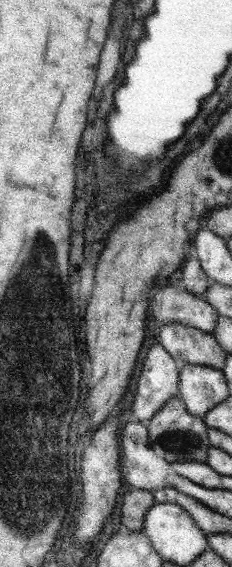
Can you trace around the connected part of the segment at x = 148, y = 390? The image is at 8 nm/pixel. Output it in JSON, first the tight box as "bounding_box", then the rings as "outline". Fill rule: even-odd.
{"bounding_box":[133,344,180,421],"outline":[[[159,344],[151,345],[140,372],[133,405],[135,421],[148,421],[170,398],[179,396],[177,380],[180,369]]]}

